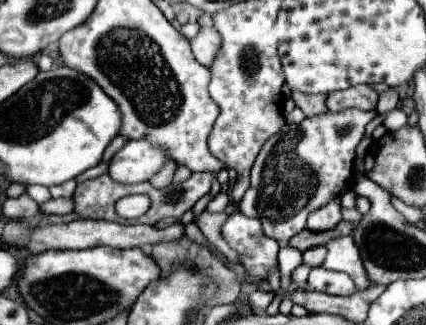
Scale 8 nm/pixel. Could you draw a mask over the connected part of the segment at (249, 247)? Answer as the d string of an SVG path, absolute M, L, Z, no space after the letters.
M235 211L223 225L223 237L241 253L241 263L249 275L265 279L267 273L277 267L279 243L263 233L259 219L251 219L241 211Z

